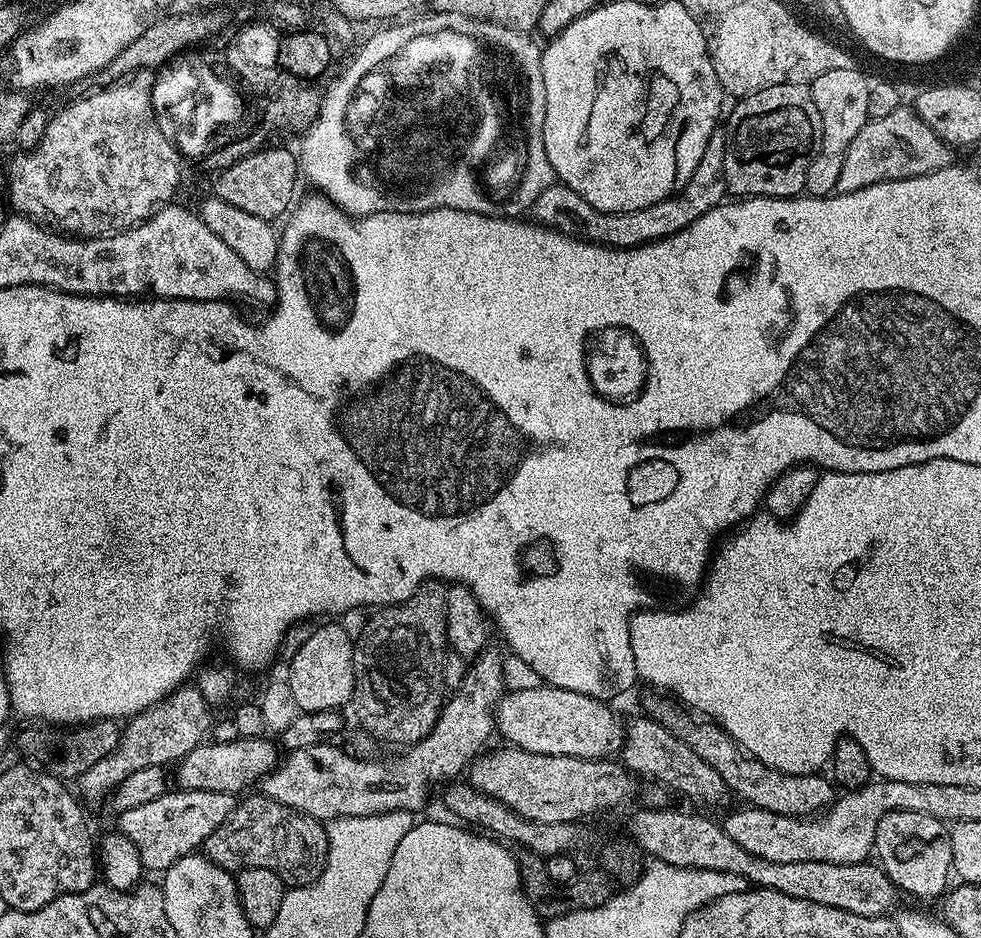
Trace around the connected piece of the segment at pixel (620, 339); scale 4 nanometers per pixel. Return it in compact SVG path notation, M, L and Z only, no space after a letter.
M592 324L592 328L580 336L580 372L584 372L584 384L588 384L588 392L592 392L600 404L608 404L608 408L632 408L632 404L640 404L640 400L648 396L652 356L648 356L648 344L636 344L639 328L634 326L632 338L628 324Z

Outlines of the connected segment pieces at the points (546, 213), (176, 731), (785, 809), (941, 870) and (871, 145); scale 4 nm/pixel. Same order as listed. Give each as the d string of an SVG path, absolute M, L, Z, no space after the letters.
M717 130L712 133L710 142L706 146L706 154L702 154L698 167L694 169L694 174L690 174L686 186L679 188L674 195L666 197L660 204L646 206L642 210L633 212L603 212L590 206L586 198L574 194L574 190L570 190L565 184L554 182L549 188L542 190L542 194L538 194L538 198L532 203L530 216L535 223L543 224L545 228L553 228L555 232L561 232L567 236L574 236L578 240L588 240L592 244L604 244L607 248L637 248L643 244L649 244L652 240L661 240L670 234L678 234L678 230L686 230L691 224L698 222L702 214L710 214L710 210L725 203L728 195L724 134L723 131Z
M188 687L177 688L169 696L159 700L153 708L147 708L145 712L131 717L123 725L114 754L102 758L102 762L98 762L89 772L83 772L78 778L78 796L85 805L91 806L99 800L107 801L113 790L126 782L126 778L130 778L130 774L135 774L137 770L146 770L146 766L175 765L183 756L190 754L190 750L205 743L210 732L210 721L213 719L212 712L208 709L211 707L200 693L199 687Z
M652 700L646 709L647 715L671 728L680 739L686 741L700 755L702 762L710 762L710 766L714 766L714 770L718 770L718 774L722 774L722 778L728 783L729 793L733 797L741 796L744 799L741 801L745 805L770 810L774 814L783 816L811 818L825 811L837 799L837 789L827 775L786 776L766 766L766 762L754 758L719 724L704 722L704 725L699 728L694 721L687 720L683 716L685 713L675 703L672 704L667 704L664 700Z
M891 811L878 822L874 852L880 866L899 891L920 898L941 897L952 874L953 846L947 825L926 814Z
M902 106L886 114L886 118L874 118L869 120L862 130L858 130L854 142L850 142L850 150L846 150L846 158L842 161L842 171L838 173L838 186L836 192L853 192L862 190L866 186L874 186L878 182L890 182L902 178L918 178L922 174L934 174L934 170L942 170L954 163L953 145L938 138L926 122L916 113L915 107Z

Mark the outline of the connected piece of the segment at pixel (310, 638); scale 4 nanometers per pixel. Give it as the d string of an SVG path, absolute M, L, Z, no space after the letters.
M324 622L321 628L316 628L311 633L310 631L305 635L303 643L297 645L293 652L296 652L292 656L292 661L288 664L288 673L286 673L286 679L291 689L291 693L294 694L295 701L300 707L301 712L321 712L322 710L330 710L331 712L343 709L343 704L346 705L351 701L352 691L354 690L354 650L356 649L354 643L353 633L348 633L346 629L340 624L328 624L332 622Z

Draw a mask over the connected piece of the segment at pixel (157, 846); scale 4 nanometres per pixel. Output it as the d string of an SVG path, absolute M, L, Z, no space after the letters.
M169 790L154 798L154 802L146 802L142 806L134 806L134 810L119 813L118 832L136 844L145 869L166 870L183 856L193 855L204 840L230 818L237 803L237 797L230 792Z

